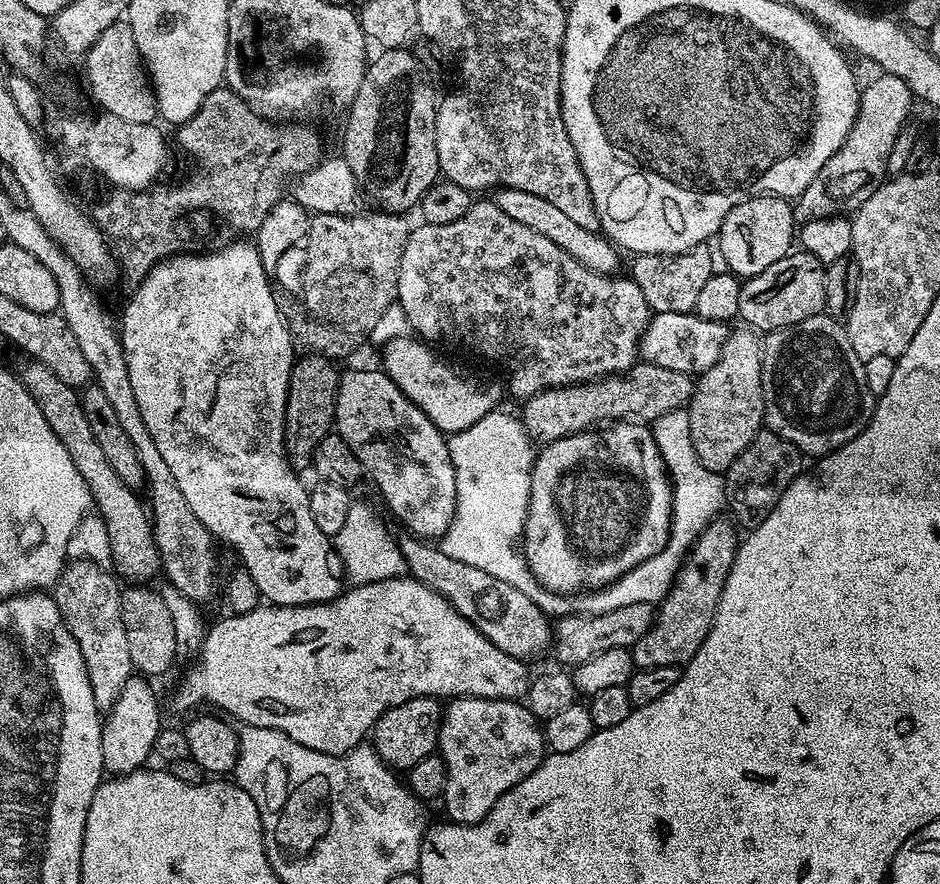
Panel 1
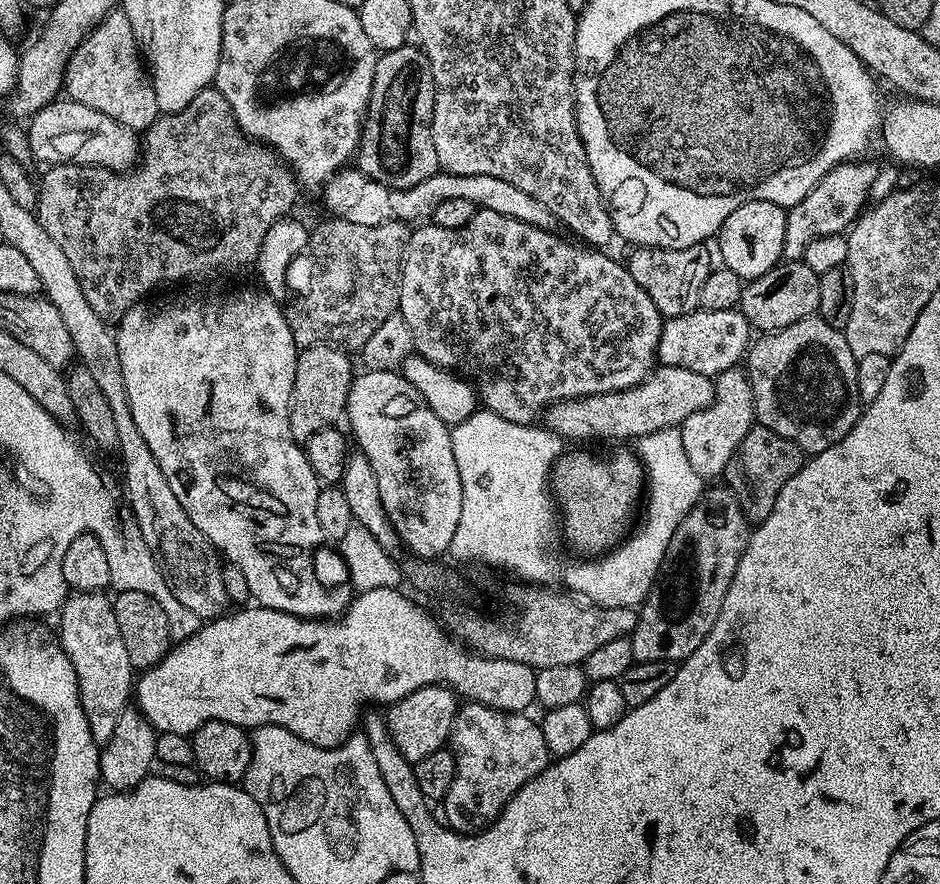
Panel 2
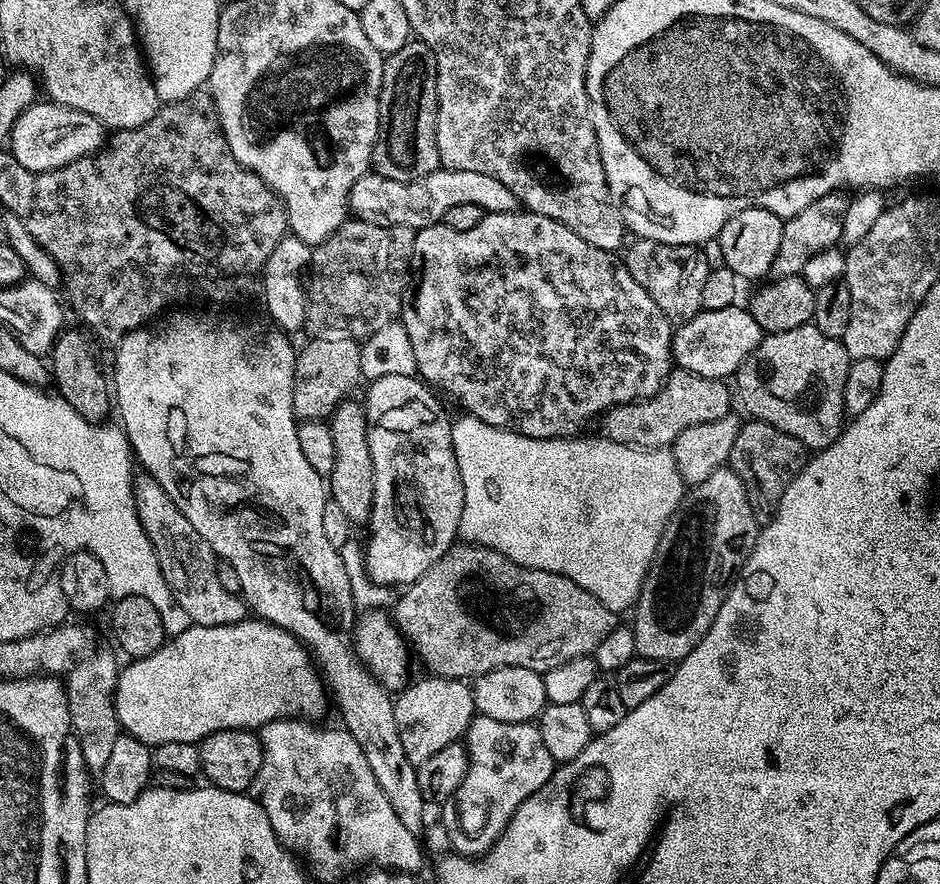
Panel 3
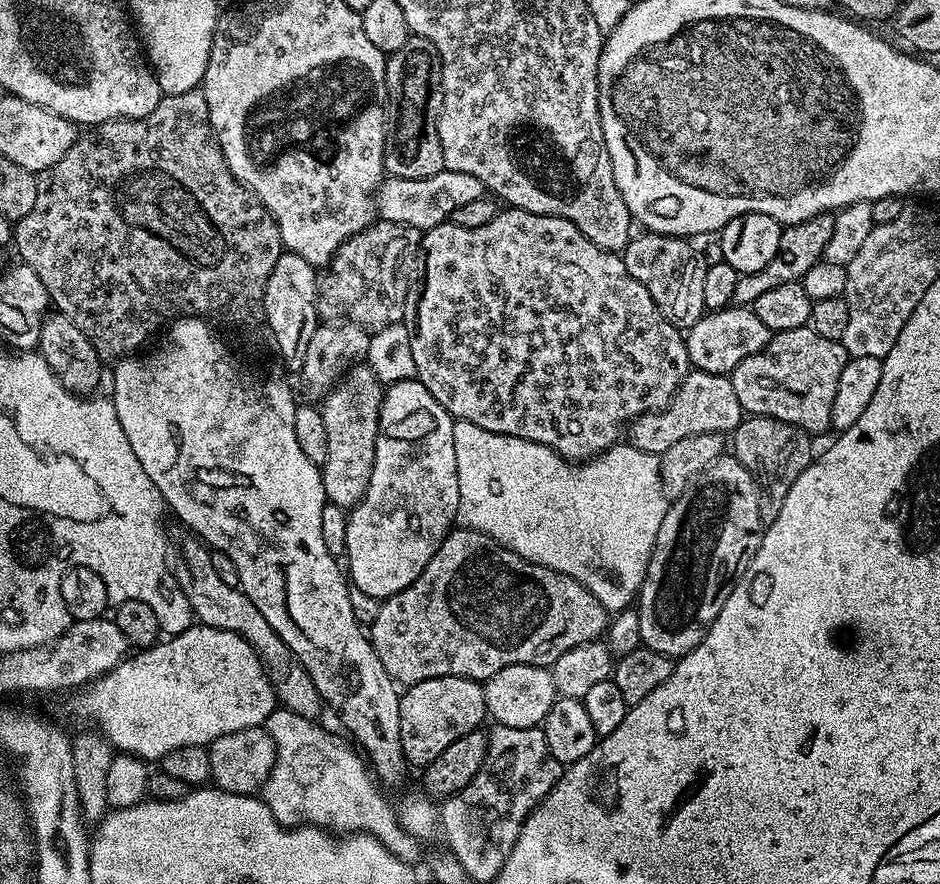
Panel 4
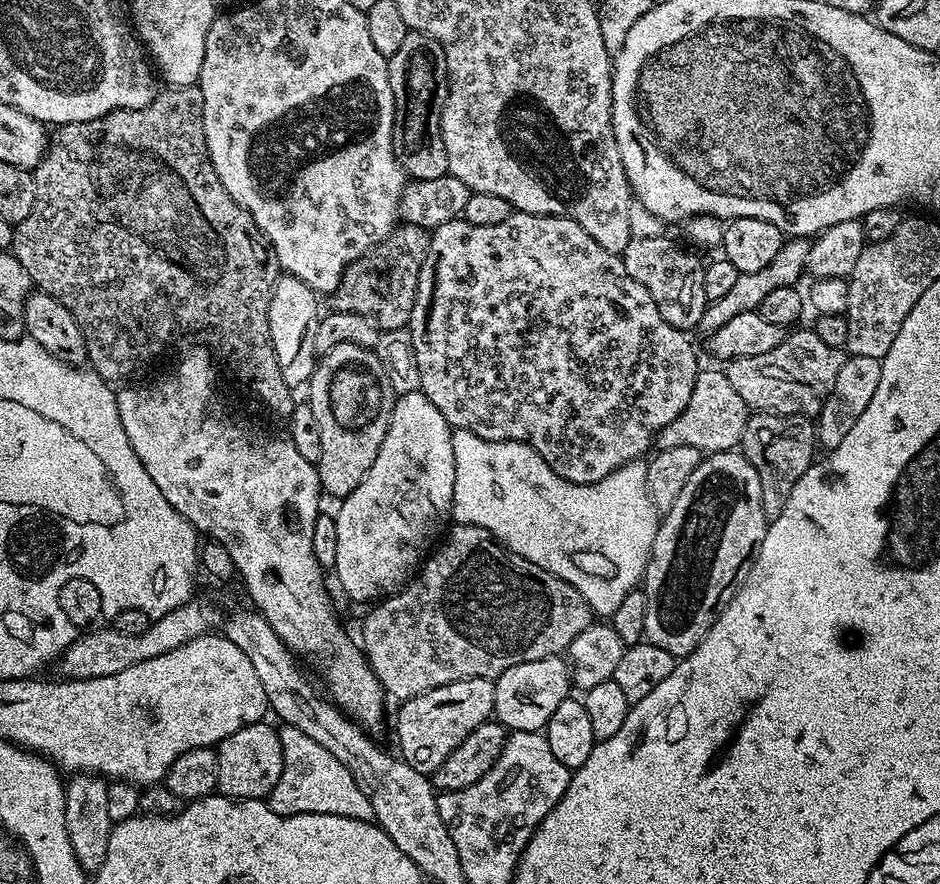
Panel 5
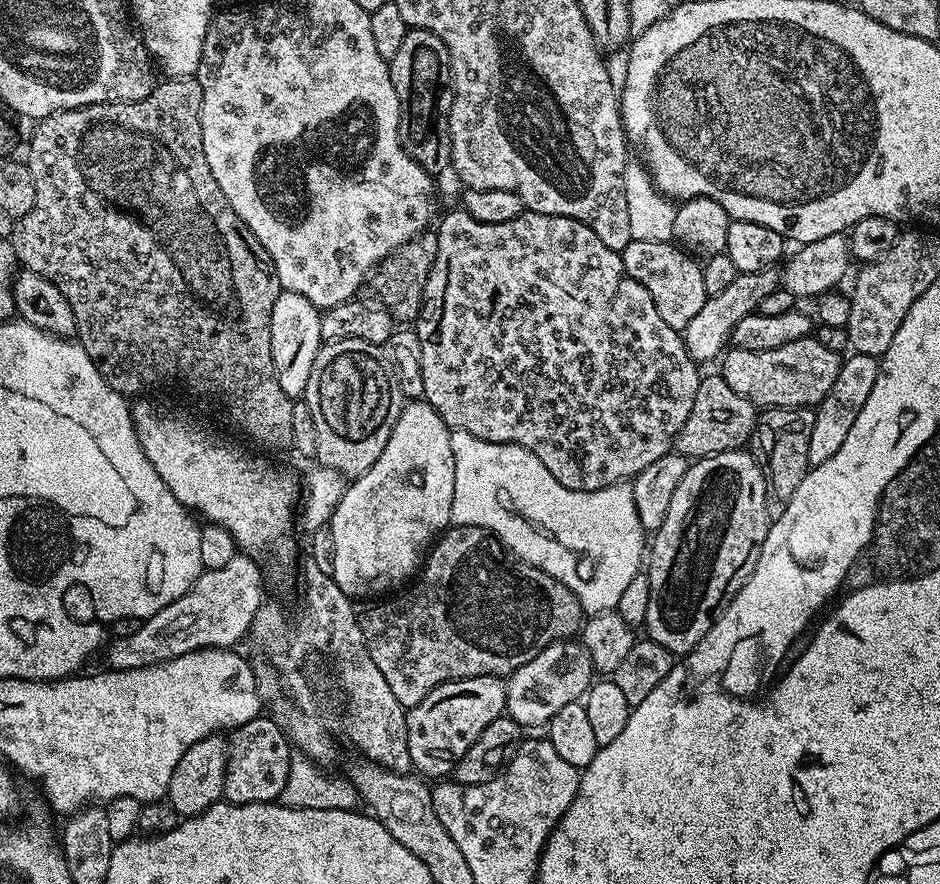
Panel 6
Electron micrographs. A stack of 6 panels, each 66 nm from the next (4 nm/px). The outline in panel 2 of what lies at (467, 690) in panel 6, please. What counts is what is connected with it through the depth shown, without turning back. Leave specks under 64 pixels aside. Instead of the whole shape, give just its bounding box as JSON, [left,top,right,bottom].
[387,684,458,765]

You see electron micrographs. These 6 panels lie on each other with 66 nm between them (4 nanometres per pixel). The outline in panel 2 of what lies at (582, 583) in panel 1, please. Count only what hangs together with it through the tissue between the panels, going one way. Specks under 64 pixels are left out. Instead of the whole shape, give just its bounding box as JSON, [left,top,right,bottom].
[550,450,646,558]

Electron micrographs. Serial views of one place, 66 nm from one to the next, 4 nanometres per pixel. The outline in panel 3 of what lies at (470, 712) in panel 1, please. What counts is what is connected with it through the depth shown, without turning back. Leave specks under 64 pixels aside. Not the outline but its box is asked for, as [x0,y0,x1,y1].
[443,715,558,858]

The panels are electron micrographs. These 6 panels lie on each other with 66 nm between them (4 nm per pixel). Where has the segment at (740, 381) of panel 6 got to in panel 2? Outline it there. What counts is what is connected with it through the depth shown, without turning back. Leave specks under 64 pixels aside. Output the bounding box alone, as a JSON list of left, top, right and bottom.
[746,314,862,454]

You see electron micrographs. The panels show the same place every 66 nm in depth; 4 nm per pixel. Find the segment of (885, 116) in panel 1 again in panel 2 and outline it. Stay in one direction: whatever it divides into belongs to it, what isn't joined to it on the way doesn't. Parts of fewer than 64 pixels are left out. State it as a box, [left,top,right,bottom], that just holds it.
[783,158,877,260]

